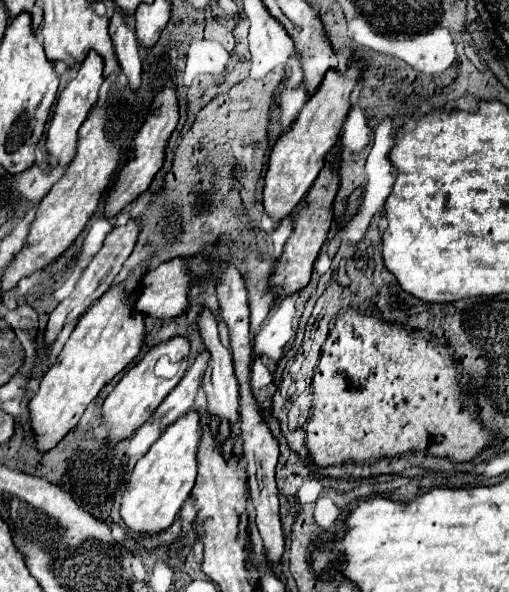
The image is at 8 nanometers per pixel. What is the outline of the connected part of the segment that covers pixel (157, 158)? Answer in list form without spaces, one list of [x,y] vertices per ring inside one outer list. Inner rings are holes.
[[[167,83],[153,99],[153,111],[149,113],[147,121],[139,127],[139,131],[135,133],[131,145],[129,145],[129,161],[125,161],[121,173],[119,173],[119,179],[115,183],[115,187],[111,189],[109,193],[109,199],[107,199],[107,205],[105,205],[105,215],[107,217],[113,217],[117,215],[125,205],[129,205],[139,193],[143,193],[153,175],[161,169],[163,165],[163,155],[165,155],[165,147],[167,147],[167,141],[173,133],[173,129],[177,127],[177,121],[179,121],[179,113],[177,113],[177,95],[175,95],[175,85],[173,83]]]

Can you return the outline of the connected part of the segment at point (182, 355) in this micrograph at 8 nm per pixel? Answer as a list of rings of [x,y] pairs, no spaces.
[[[175,335],[167,341],[161,341],[153,345],[135,365],[131,365],[121,381],[115,385],[115,389],[107,395],[103,403],[103,421],[111,423],[109,441],[117,443],[125,437],[129,437],[135,429],[139,429],[161,405],[161,401],[175,389],[175,385],[183,379],[187,367],[189,367],[189,353],[191,343],[187,337]]]

